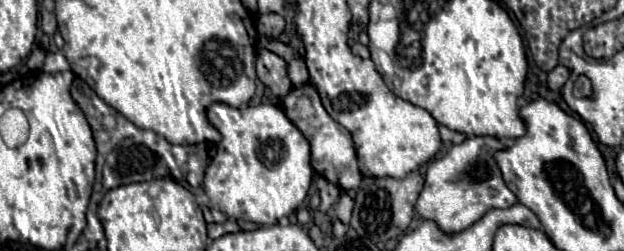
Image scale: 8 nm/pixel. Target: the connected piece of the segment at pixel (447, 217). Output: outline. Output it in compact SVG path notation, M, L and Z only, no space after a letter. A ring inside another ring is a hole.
M467 137L445 155L433 159L425 173L425 187L415 205L417 215L421 219L433 219L445 233L459 233L487 211L515 205L517 197L507 189L493 157L501 149L505 149L505 145L495 137Z

